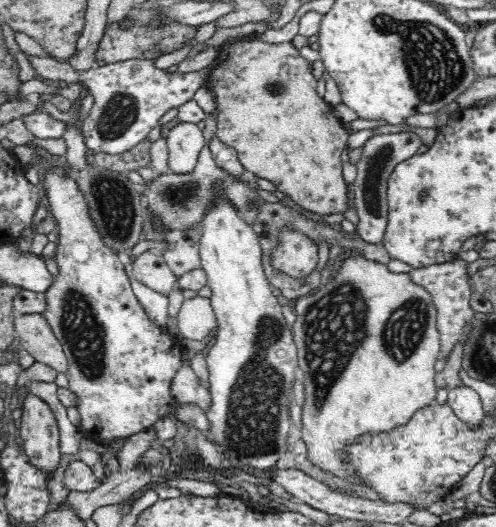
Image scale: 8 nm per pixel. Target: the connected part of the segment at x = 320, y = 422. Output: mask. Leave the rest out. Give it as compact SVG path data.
M350 256L346 260L342 260L339 264L338 272L334 272L332 280L329 280L324 288L316 290L314 294L300 295L296 300L291 303L296 320L294 320L294 339L297 343L297 354L299 357L299 371L303 381L305 390L305 400L302 405L302 434L301 438L307 446L308 460L320 469L332 472L340 477L346 477L348 481L360 484L360 478L351 476L351 470L347 465L342 463L342 448L350 446L356 442L358 435L366 431L383 431L388 430L410 420L415 410L422 408L424 405L434 401L438 389L436 388L436 370L434 364L440 359L441 356L441 332L438 327L438 310L436 303L434 303L434 295L422 286L422 283L412 281L410 273L396 273L392 272L386 264L380 264L376 260L368 260L364 256Z

